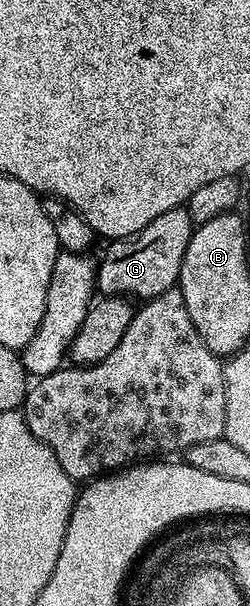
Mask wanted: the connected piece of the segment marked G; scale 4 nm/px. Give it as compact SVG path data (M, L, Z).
M186 208L170 209L165 215L157 215L153 223L149 223L140 233L134 233L131 237L120 237L112 240L111 245L97 261L97 289L100 294L108 297L125 297L136 299L150 299L161 295L165 291L176 288L181 263L185 259L185 247L189 247L189 239L193 232L193 222Z

